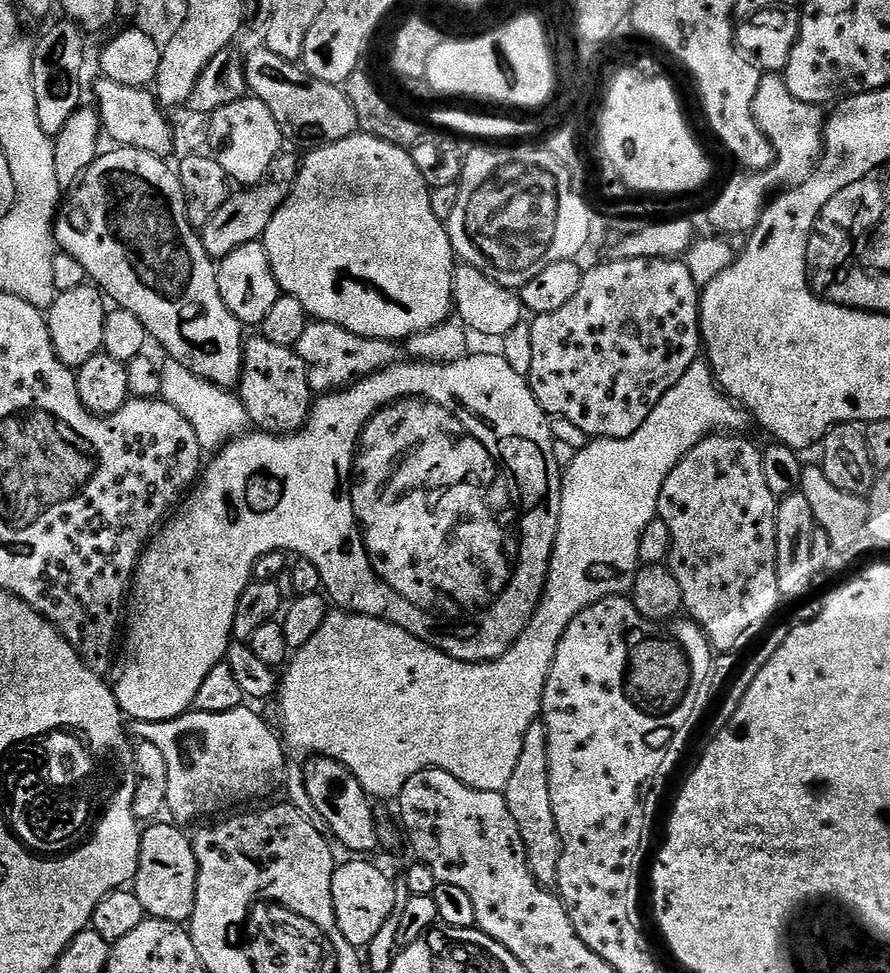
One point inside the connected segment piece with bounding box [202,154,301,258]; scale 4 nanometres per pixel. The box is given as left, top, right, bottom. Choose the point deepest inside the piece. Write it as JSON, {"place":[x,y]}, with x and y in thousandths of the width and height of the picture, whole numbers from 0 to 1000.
{"place":[273,225]}

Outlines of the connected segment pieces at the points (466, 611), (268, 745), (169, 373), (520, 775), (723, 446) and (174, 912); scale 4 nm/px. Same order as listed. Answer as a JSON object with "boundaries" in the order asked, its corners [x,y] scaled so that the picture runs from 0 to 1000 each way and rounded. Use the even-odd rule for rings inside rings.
{"boundaries":[[[[548,362],[530,365],[524,364],[509,374],[446,372],[418,386],[408,386],[381,403],[361,406],[352,414],[346,433],[334,446],[339,450],[346,448],[346,473],[355,473],[357,483],[355,493],[348,493],[346,576],[361,591],[367,616],[379,626],[398,629],[402,633],[418,633],[447,643],[476,662],[506,672],[506,676],[540,682],[572,670],[604,627],[631,524],[631,477],[625,474],[625,456],[620,453],[620,440],[616,437],[618,429],[600,409],[592,385],[585,379],[583,382],[566,366],[552,366]],[[404,555],[409,558],[413,580],[422,588],[404,588]]],[[[274,724],[254,734],[212,730],[187,742],[158,743],[156,748],[158,754],[175,768],[176,775],[184,780],[184,822],[193,834],[192,842],[202,849],[211,849],[215,843],[225,843],[251,830],[261,830],[264,826],[274,826],[278,822],[288,822],[299,817],[309,808],[319,789],[321,769],[316,757],[311,753],[310,757],[304,746]]],[[[190,369],[188,373],[185,378],[183,375],[179,379],[180,407],[191,417],[196,417],[196,421],[200,421],[200,425],[204,425],[204,430],[209,430],[213,438],[218,438],[218,446],[230,466],[242,467],[266,448],[280,443],[276,417],[272,417],[264,402],[247,399],[231,388],[222,388],[222,384],[213,384],[213,380],[209,380],[209,376],[204,376],[199,370]]],[[[604,738],[591,750],[591,758],[587,758],[587,776],[578,787],[578,797],[569,804],[565,812],[569,828],[573,828],[573,837],[578,837],[578,845],[582,845],[582,857],[587,857],[587,865],[591,869],[591,886],[596,890],[596,898],[609,912],[619,914],[627,902],[627,882],[630,865],[627,857],[627,845],[622,843],[622,824],[618,824],[618,779],[616,778],[616,751],[610,739]]],[[[801,446],[784,454],[748,491],[737,521],[739,533],[748,536],[753,545],[755,564],[748,580],[757,594],[762,594],[767,628],[788,645],[806,671],[827,670],[839,658],[847,657],[854,649],[857,651],[864,644],[863,636],[879,622],[872,560],[874,512],[865,508],[856,483],[855,461],[834,449],[831,446]]],[[[188,846],[171,847],[157,856],[157,885],[151,916],[170,945],[207,950],[216,945],[225,891],[212,856],[207,856],[210,854],[197,846]]]]}

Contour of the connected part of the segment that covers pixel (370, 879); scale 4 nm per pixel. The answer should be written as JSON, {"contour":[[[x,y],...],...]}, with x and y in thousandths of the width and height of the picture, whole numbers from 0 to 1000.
{"contour":[[[396,882],[392,888],[383,887],[373,900],[373,930],[380,956],[384,956],[384,964],[389,964],[389,968],[393,968],[401,976],[412,975],[416,964],[420,964],[420,960],[425,960],[425,956],[429,956],[429,952],[434,952],[434,948],[442,945],[447,933],[443,904],[439,904],[429,893],[421,892],[409,884],[412,883]]]}

